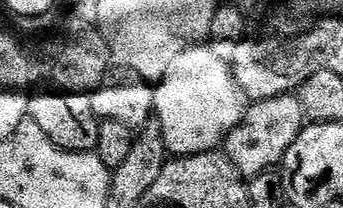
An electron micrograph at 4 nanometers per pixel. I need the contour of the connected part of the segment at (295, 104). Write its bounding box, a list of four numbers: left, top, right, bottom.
[225,94,305,178]

